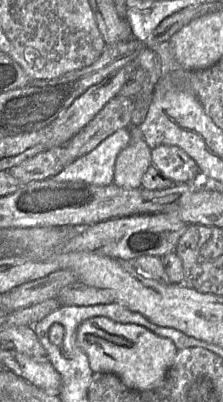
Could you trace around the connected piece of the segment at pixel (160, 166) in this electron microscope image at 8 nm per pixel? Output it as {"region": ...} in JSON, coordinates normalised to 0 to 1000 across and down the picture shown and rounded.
{"region":[[[713,361],[677,371],[677,405],[776,458],[857,458],[892,445],[874,400],[794,363]]]}

